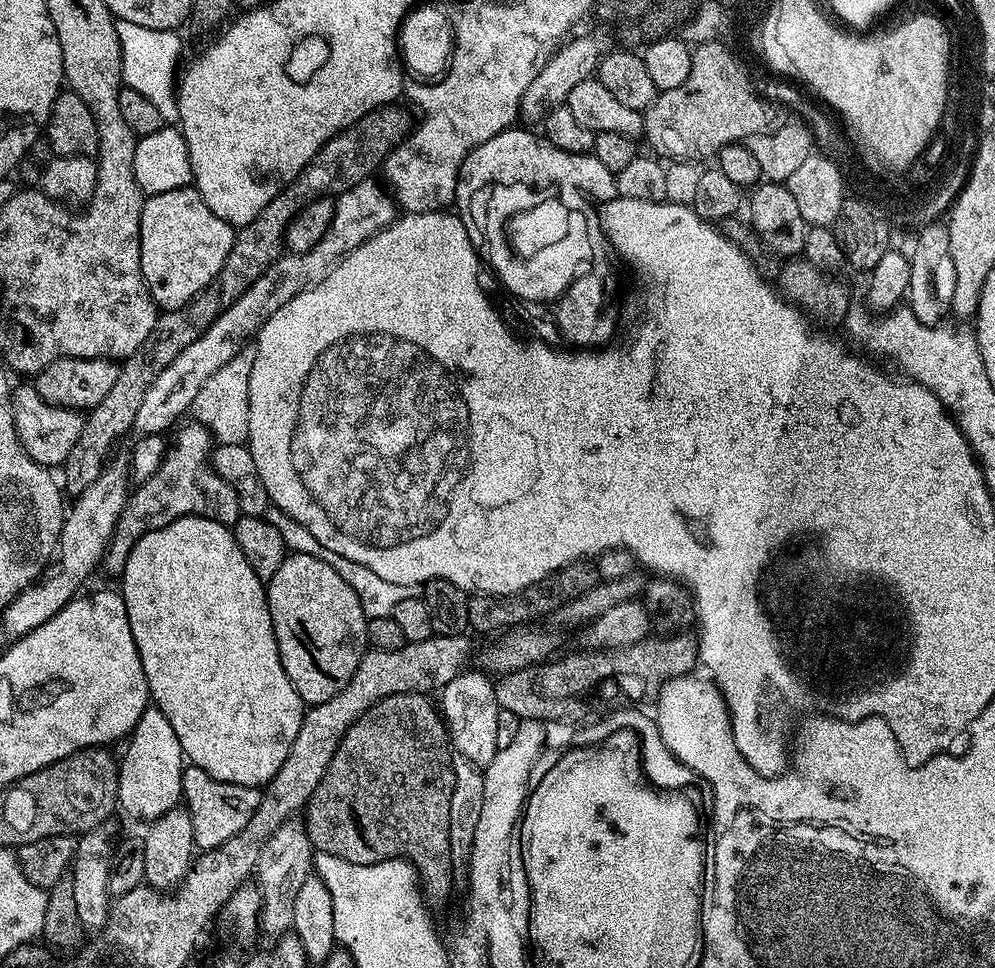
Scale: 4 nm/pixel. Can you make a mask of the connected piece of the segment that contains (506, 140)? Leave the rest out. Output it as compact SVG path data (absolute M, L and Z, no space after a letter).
M513 126L506 129L502 134L498 134L494 138L490 138L486 142L482 142L482 146L478 146L464 160L464 164L460 167L460 178L456 182L456 198L455 207L458 209L458 215L463 220L466 230L477 237L479 243L483 245L486 242L486 234L479 234L478 226L480 222L480 208L488 206L488 200L484 200L484 196L492 196L492 192L498 188L494 178L502 180L550 180L556 181L554 172L566 172L566 168L572 168L574 178L576 180L584 180L584 186L589 187L589 191L597 201L615 200L616 195L616 177L613 172L606 170L606 166L602 166L602 162L598 162L598 158L591 154L570 154L566 150L558 150L558 146L554 146L543 135L535 136L532 132L527 132L521 126Z

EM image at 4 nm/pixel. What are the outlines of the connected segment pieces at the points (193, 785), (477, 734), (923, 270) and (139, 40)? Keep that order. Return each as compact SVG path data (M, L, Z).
M195 766L185 767L181 786L182 804L188 809L190 822L194 822L194 842L200 850L217 848L222 846L222 842L234 838L234 834L238 834L238 830L242 830L242 826L246 826L246 822L250 822L250 818L254 818L258 810L260 788L215 780L210 778L210 774L206 774L206 770Z
M465 670L453 678L438 693L438 708L448 729L450 743L457 753L465 756L479 769L487 768L500 747L498 746L498 706L496 686L491 675Z
M933 222L923 225L916 233L916 245L910 251L910 286L906 304L918 322L942 324L952 312L954 285L958 278L954 270L954 258L950 258L948 226L944 222Z
M116 20L118 42L122 50L123 83L146 98L162 114L165 125L179 125L176 89L180 64L180 32L176 30L150 30L146 26L134 26L134 22Z

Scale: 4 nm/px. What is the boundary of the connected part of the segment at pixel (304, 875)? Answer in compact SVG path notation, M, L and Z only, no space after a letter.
M291 820L283 823L266 840L257 864L256 882L260 889L259 929L271 938L278 938L292 929L294 918L294 900L302 885L312 875L315 865L315 848L309 840L303 823Z

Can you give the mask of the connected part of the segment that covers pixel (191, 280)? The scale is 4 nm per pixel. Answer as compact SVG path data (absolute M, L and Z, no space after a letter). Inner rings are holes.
M194 186L166 190L166 194L147 197L140 219L140 261L148 293L152 295L157 309L180 308L193 300L216 277L218 270L222 270L235 237L232 225L222 222L222 218L218 218L218 214L214 214L214 210L206 206L202 194Z

